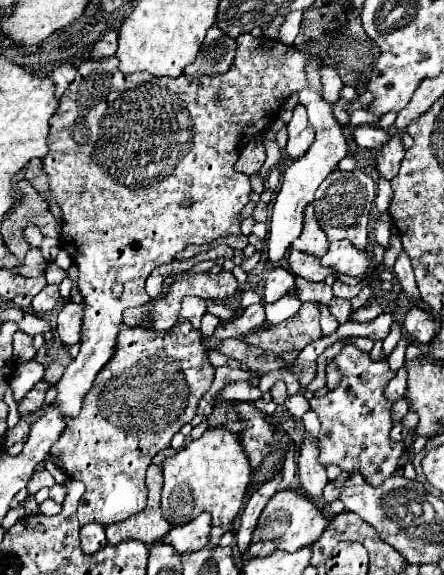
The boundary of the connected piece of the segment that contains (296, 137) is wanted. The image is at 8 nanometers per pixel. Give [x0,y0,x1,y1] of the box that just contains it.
[286,105,314,161]

